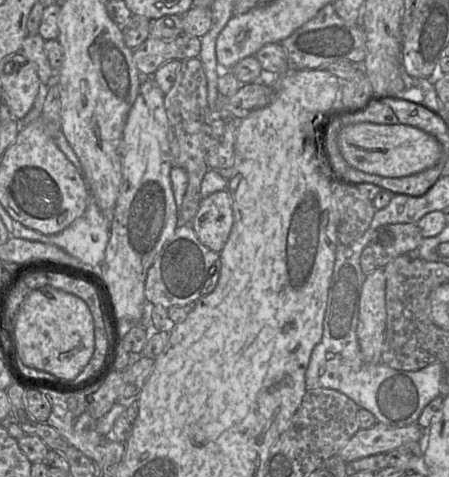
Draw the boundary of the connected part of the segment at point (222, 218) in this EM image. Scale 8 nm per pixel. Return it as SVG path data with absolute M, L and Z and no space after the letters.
M227 190L202 198L190 225L204 246L220 253L233 226L231 198Z

